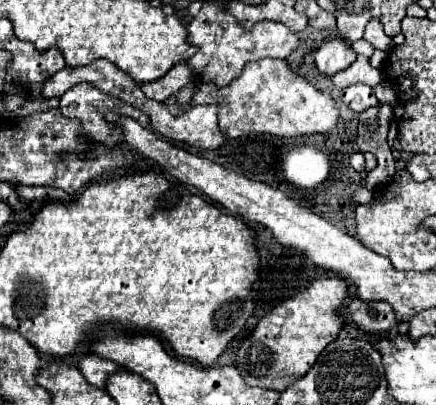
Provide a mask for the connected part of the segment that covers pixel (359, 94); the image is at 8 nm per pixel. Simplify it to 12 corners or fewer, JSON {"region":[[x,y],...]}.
{"region":[[369,85],[347,87],[341,101],[357,113],[377,103]]}

